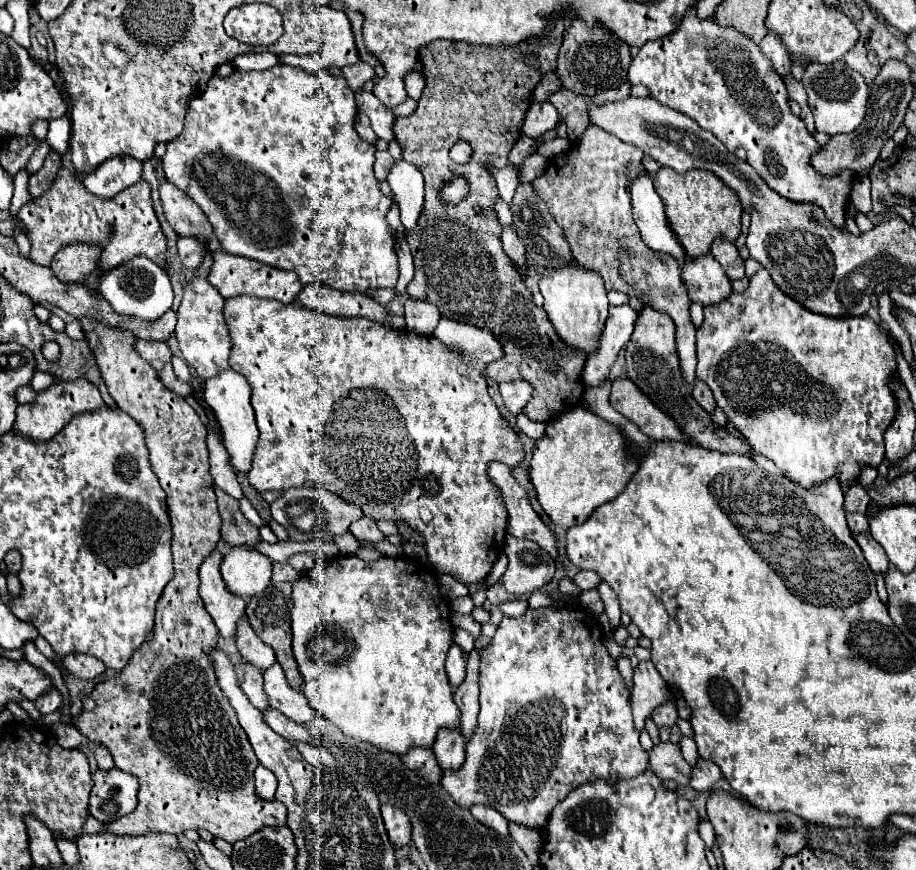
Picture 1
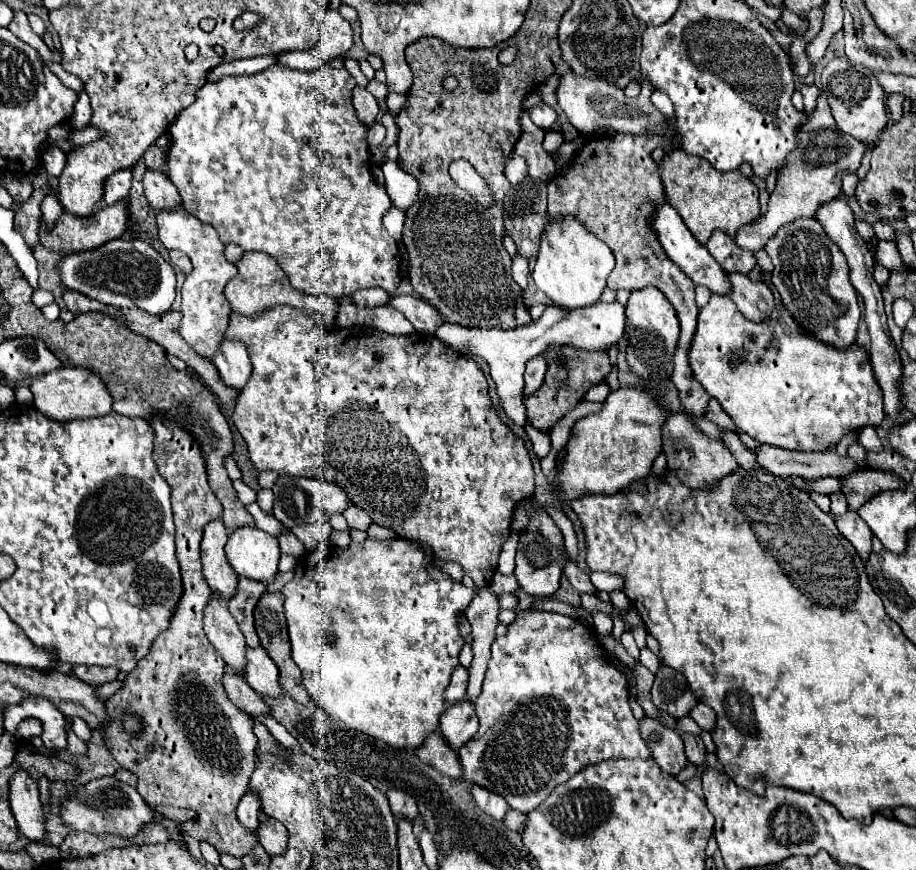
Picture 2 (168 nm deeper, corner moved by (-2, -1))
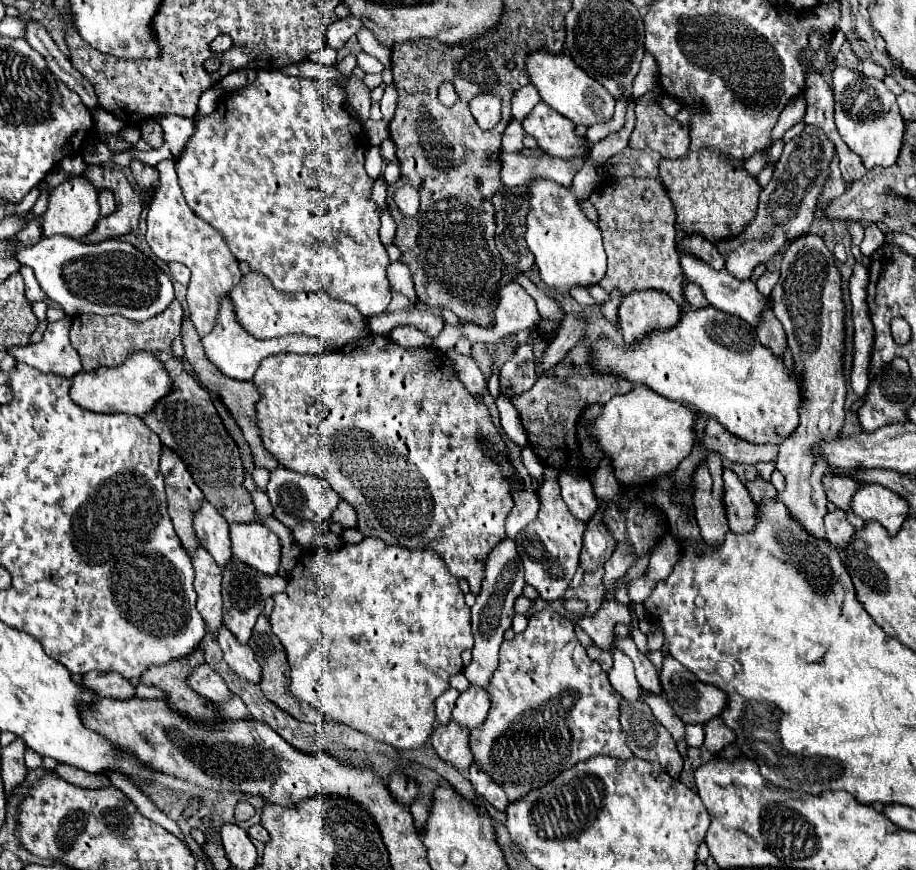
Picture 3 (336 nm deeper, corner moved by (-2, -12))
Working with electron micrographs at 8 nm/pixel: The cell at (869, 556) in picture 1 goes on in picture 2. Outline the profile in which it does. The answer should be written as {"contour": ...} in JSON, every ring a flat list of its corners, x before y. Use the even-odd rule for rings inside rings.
{"contour":[[849,511,843,517,837,517,835,523,837,523,839,531,845,535,845,539,857,549,861,559,865,559,867,555,873,553,873,549,871,549,873,533,867,527,867,523,857,515,857,511]]}

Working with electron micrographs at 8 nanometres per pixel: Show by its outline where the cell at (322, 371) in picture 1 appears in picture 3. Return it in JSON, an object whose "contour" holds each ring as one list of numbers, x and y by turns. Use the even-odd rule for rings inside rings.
{"contour":[[371,334,359,342,347,344,339,350,335,350,333,354,293,354,293,352,281,352,275,356,269,356,261,362,255,378,253,378,255,386,259,388,259,392,263,394,261,402,257,404,257,418,259,418,259,430,261,430,261,438,265,448,277,456,279,464,283,464,285,468,291,468,299,474,315,474,321,476,323,480,327,480,331,484,331,488,343,498,347,500,355,510,357,510,357,526,359,532,363,536,375,536,385,540,387,544,395,544,395,546,407,546,407,548,433,548,441,554,441,558,445,560,447,568,451,570,451,574,455,578,465,578,469,582,471,594,477,596,481,590,481,580,483,580,483,568,485,568,485,560,487,554,501,542,505,540,505,518,513,508,513,498,509,492,509,480,503,478,499,464,495,464,485,450,479,444,479,436,483,434,485,438,489,438,495,446,495,450,499,450,505,456,505,444,497,432,497,428,491,422,491,416,483,404,483,400,473,398,467,388,459,382,451,360,445,356,445,352,441,350,433,350,433,348,415,348,415,350,407,350,401,348,399,344,395,344,389,336,377,336]]}

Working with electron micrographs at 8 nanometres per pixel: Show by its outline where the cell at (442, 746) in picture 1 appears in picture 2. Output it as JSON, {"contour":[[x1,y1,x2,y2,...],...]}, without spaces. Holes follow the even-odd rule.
{"contour":[[469,701,449,707,447,713,443,713,441,721,439,721,439,731,441,731,443,739,455,751,461,749,467,741,471,741,471,737,475,737,477,727,479,727,479,723,475,717,475,707]]}

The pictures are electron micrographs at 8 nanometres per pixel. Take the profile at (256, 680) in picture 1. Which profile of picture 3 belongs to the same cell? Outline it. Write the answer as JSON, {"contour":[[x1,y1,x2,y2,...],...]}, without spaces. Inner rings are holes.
{"contour":[[197,542,197,548,189,552,189,558,195,568,195,592,197,592,197,610,201,612,207,628,217,634,223,626,223,602,221,602,221,568,215,564,213,556]]}

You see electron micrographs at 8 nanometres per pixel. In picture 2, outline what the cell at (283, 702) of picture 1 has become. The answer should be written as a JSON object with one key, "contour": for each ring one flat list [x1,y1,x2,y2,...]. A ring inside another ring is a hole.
{"contour":[[247,647,247,677,245,681,259,693,265,697,281,697,283,687,279,685,279,669,277,665,271,661,271,657,265,653,263,647,251,649]]}

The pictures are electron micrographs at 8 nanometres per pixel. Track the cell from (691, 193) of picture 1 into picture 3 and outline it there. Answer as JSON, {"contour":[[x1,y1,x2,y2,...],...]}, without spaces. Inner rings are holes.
{"contour":[[689,152,677,160,661,158,659,178,675,206,677,224,685,234,701,234,715,242,727,236,739,236,747,222,755,218,761,192,757,178,749,176,745,168,731,168,727,160,711,156,711,152]]}

